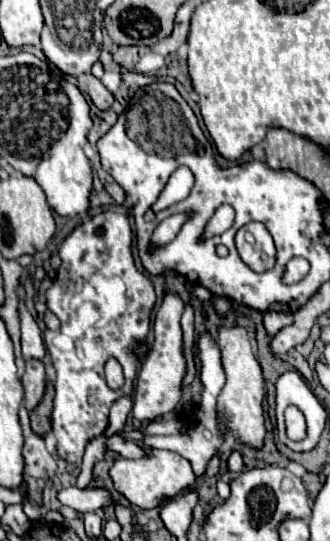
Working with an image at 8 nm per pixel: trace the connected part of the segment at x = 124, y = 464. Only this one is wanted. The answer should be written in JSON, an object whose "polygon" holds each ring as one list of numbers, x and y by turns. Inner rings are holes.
{"polygon":[[151,449,141,459,117,459,111,469,111,479,115,483,115,489,121,491,133,505,141,509,153,509,157,507,157,503,165,503,175,495,183,495,197,481,187,459,183,459,175,451,163,449]]}

